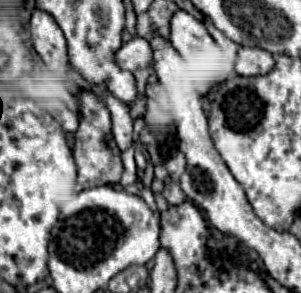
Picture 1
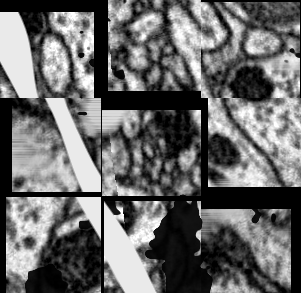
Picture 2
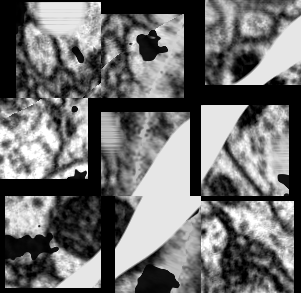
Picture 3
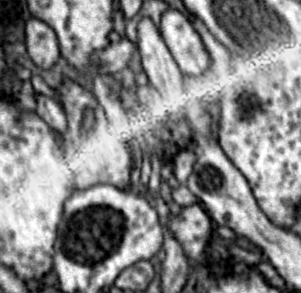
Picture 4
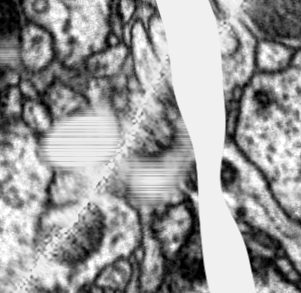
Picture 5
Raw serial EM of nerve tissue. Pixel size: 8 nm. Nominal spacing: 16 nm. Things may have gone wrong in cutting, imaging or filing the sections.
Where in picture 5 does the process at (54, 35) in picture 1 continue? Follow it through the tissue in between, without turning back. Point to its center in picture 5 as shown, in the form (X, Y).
(36, 49)

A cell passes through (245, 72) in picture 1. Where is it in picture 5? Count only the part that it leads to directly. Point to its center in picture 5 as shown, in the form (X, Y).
(271, 56)

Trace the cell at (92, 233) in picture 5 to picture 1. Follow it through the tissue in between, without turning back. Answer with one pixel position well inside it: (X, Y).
(105, 229)

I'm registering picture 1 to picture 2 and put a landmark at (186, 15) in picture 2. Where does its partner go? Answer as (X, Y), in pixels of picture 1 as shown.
(168, 44)

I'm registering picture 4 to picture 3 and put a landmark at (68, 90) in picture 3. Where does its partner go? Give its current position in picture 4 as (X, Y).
(69, 85)

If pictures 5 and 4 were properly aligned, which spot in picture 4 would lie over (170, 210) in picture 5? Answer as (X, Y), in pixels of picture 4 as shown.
(185, 212)

